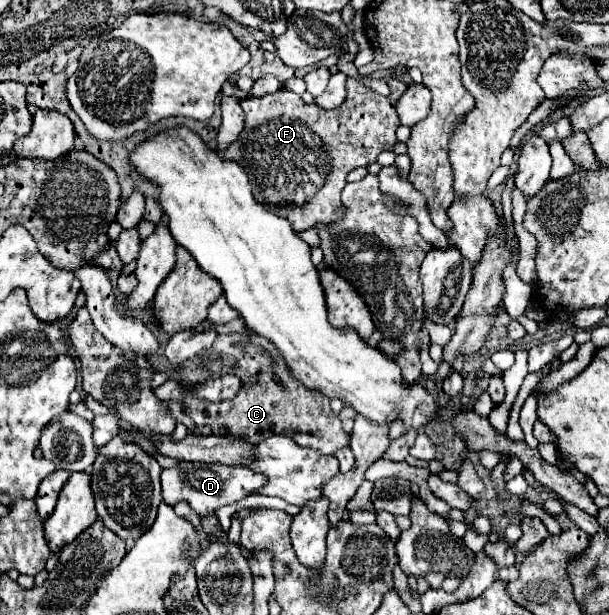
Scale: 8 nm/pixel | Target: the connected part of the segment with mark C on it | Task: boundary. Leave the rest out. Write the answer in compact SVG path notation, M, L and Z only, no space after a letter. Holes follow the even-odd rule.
M254 333L218 335L214 343L214 363L210 363L210 367L188 361L180 365L178 371L178 381L184 389L186 383L192 383L192 379L206 379L206 375L216 375L218 371L236 373L242 379L242 391L234 399L222 403L202 403L200 399L194 399L190 391L186 391L184 403L188 407L188 415L198 427L210 425L212 433L216 435L232 435L238 439L246 437L252 443L266 441L272 435L286 435L298 445L322 451L324 455L334 455L342 447L350 447L350 433L342 429L340 417L330 409L330 399L326 399L326 395L320 391L306 389L302 383L298 383L278 347L270 343L270 339ZM218 359L222 359L222 363L218 363Z

